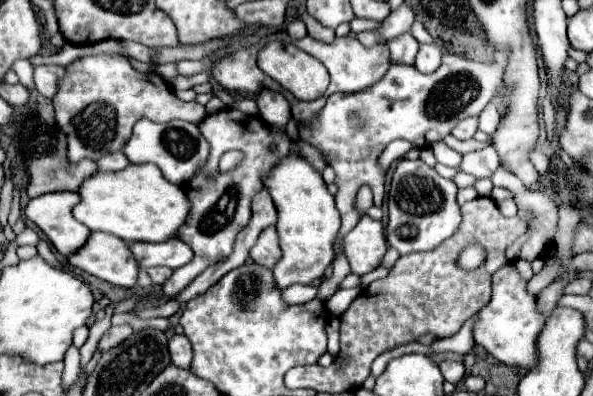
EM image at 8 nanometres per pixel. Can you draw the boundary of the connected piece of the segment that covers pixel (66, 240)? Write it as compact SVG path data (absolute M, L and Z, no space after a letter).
M51 192L51 194L33 198L25 208L27 220L37 224L47 234L47 238L53 242L57 252L63 256L75 254L79 248L85 246L85 240L91 236L91 230L73 218L73 206L79 204L79 200L81 196L77 192Z

